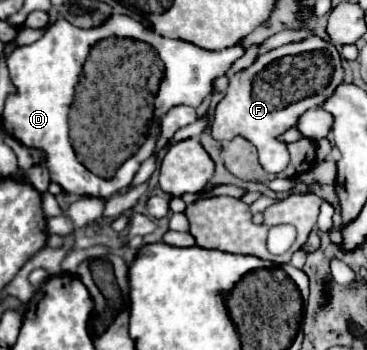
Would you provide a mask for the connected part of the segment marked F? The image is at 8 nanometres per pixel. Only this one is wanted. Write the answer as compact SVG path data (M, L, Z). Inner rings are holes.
M317 36L289 42L277 50L261 54L249 68L231 78L225 98L215 108L211 134L219 142L243 136L257 148L261 166L267 172L277 174L289 164L289 152L285 144L275 140L275 136L293 128L305 110L327 100L341 82L341 58L333 44L325 44L325 40Z

